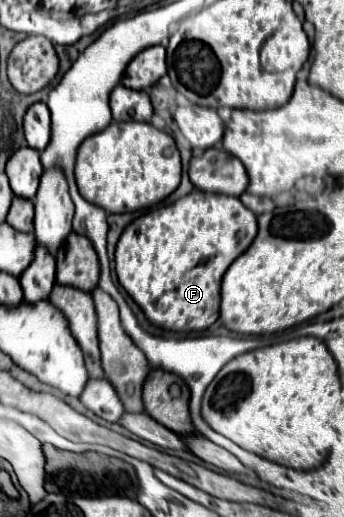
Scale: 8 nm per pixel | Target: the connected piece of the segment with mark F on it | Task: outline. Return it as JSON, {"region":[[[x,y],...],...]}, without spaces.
{"region":[[[194,189],[168,207],[134,219],[116,245],[116,277],[150,323],[168,331],[204,331],[218,319],[220,283],[230,263],[254,241],[257,218],[238,197]]]}

